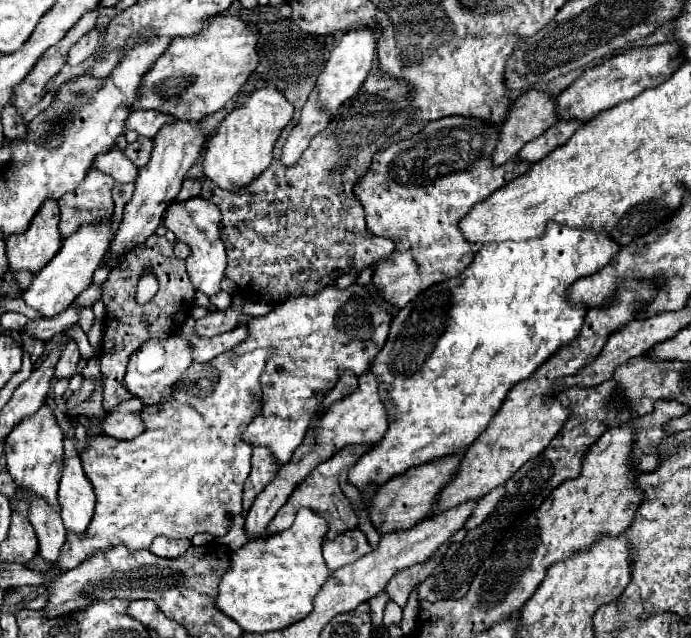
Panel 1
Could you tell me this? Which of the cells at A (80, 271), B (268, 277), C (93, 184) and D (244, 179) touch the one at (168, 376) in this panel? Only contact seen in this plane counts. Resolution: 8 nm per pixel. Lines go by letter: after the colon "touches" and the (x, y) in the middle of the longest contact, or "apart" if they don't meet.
A: apart
B: apart
C: apart
D: apart

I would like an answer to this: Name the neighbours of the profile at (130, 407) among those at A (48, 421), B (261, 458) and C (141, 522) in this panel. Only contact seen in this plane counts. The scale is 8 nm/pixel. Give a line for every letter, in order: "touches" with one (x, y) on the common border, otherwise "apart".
A: apart
B: apart
C: touches (135, 436)

